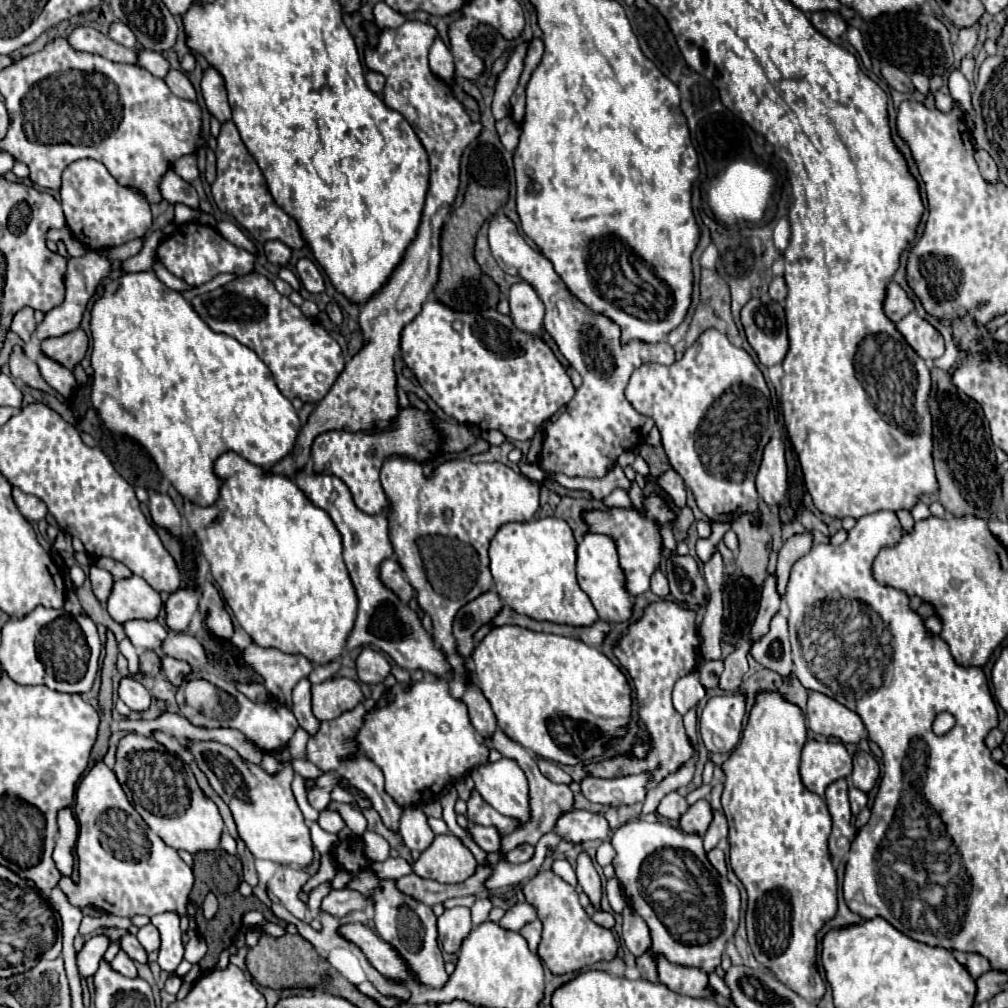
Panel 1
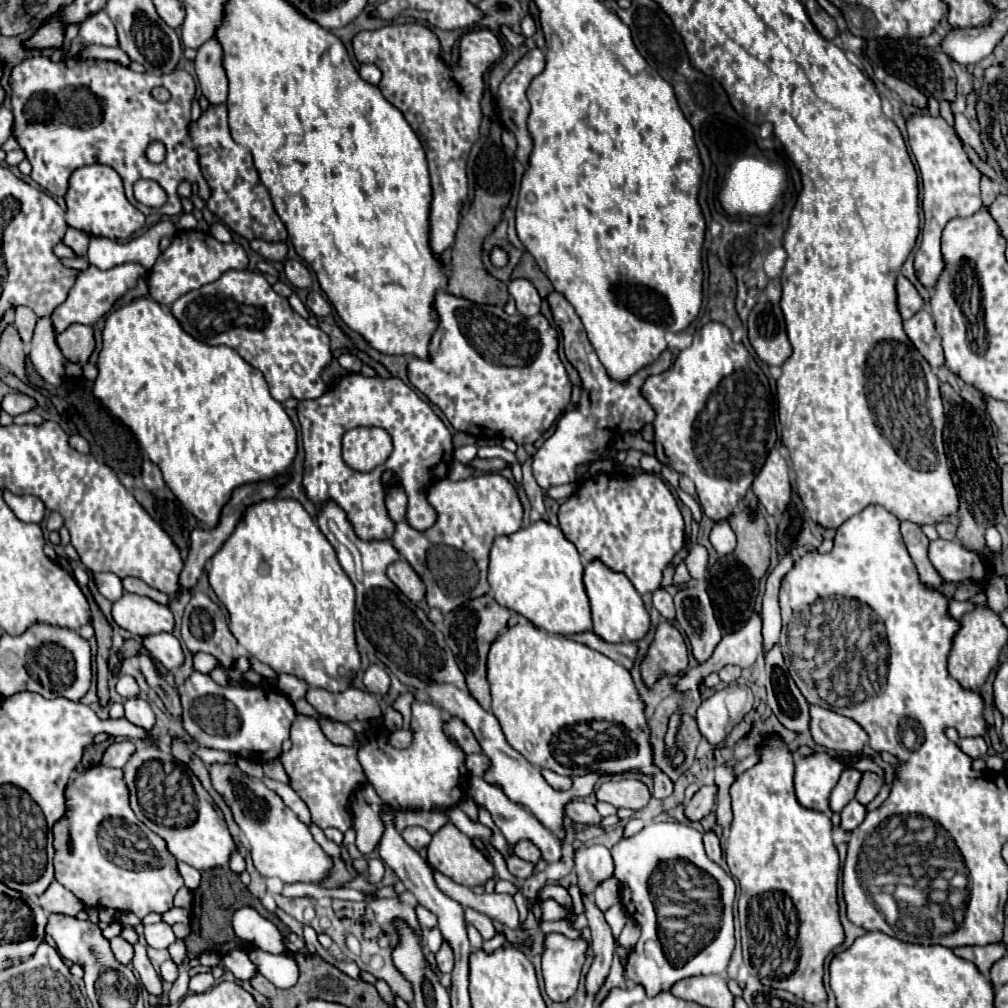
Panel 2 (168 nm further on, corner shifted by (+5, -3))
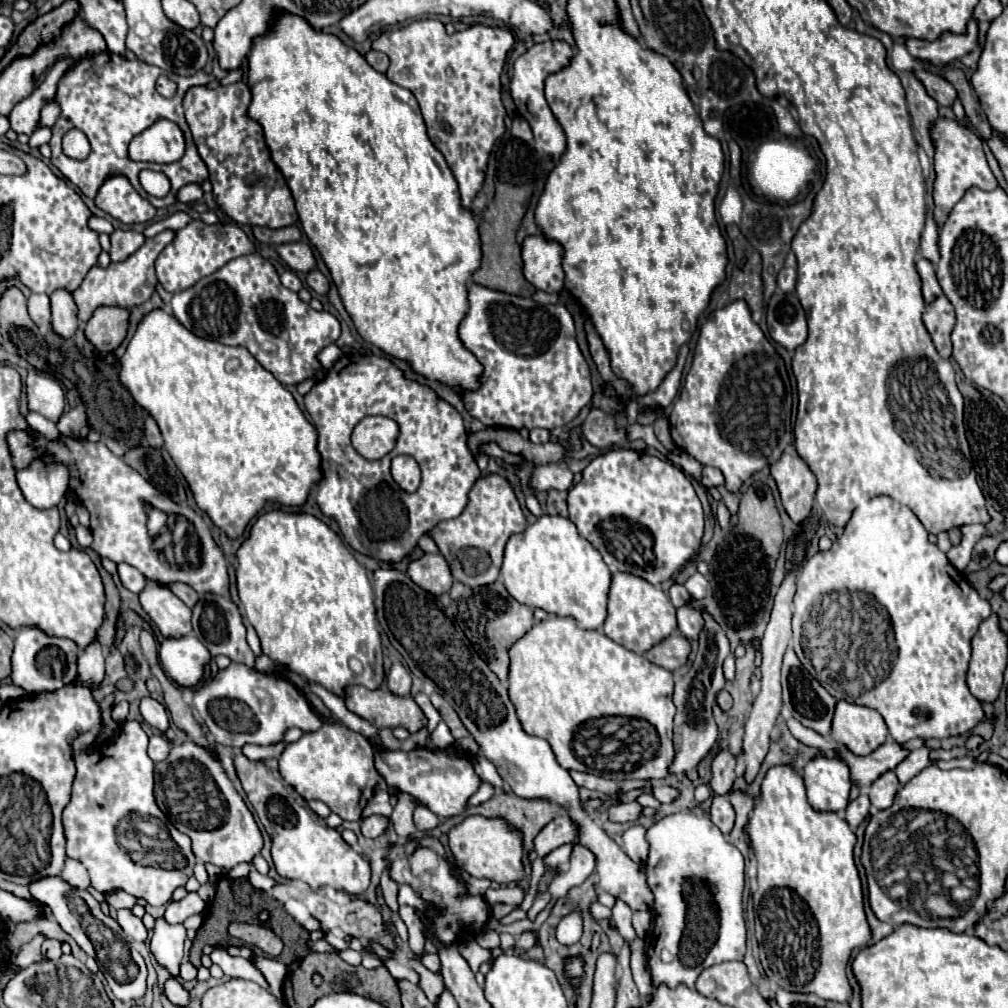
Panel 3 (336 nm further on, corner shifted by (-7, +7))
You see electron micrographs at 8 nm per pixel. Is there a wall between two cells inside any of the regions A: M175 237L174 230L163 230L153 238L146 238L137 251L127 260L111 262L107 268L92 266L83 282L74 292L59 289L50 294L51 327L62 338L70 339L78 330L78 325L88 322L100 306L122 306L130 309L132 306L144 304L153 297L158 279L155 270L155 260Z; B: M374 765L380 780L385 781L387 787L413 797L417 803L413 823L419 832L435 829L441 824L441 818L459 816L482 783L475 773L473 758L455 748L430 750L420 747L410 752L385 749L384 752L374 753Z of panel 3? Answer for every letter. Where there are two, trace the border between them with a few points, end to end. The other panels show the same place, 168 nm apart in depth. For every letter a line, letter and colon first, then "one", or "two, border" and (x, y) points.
A: two, border (72, 293), (71, 295), (77, 307), (77, 319), (81, 323)
B: two, border (417, 805), (419, 803), (425, 805), (440, 818)

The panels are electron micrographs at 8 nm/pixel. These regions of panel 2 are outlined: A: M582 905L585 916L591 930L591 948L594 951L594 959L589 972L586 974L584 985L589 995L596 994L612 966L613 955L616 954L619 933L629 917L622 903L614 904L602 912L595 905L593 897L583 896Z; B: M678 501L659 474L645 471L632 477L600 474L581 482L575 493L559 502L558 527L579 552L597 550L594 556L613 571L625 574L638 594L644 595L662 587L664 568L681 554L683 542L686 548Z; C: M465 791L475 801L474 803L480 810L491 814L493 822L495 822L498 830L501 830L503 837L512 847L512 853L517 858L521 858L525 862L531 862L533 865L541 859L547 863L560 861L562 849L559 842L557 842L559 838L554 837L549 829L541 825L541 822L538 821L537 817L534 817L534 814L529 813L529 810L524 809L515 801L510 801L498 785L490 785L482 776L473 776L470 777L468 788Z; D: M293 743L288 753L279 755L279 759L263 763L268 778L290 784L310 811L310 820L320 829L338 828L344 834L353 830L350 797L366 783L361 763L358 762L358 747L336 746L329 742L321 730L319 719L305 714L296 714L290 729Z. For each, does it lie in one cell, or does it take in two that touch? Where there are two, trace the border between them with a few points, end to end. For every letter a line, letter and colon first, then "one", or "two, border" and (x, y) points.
A: two, border (604, 913), (604, 919), (616, 941)
B: one
C: two, border (512, 847), (520, 839), (528, 839), (538, 849), (542, 858)
D: two, border (277, 759), (288, 775), (290, 783)

